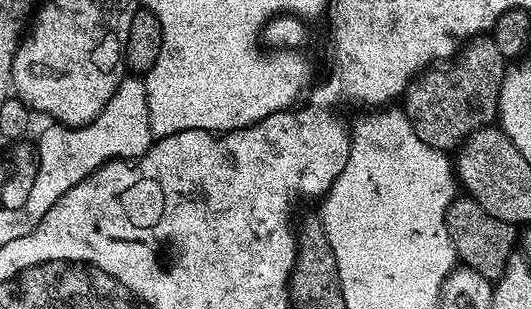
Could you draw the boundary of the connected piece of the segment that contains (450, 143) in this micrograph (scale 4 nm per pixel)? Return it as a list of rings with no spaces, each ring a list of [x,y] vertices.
[[[488,36],[473,41],[467,49],[459,55],[461,58],[456,66],[445,74],[430,72],[419,77],[403,99],[403,113],[408,115],[414,132],[418,132],[418,140],[422,140],[422,144],[430,144],[430,148],[435,150],[455,151],[477,130],[491,127],[500,113],[506,59],[502,52],[498,52],[496,41]]]

